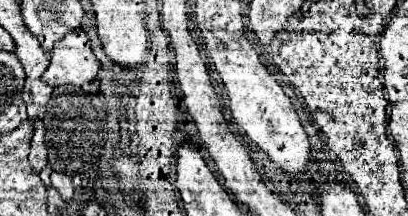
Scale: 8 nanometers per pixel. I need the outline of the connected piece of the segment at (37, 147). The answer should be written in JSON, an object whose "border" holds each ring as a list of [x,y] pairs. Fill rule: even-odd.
{"border":[[[35,122],[35,134],[31,138],[31,152],[29,152],[29,164],[35,172],[41,172],[47,166],[47,148],[45,148],[45,128],[43,122]]]}

